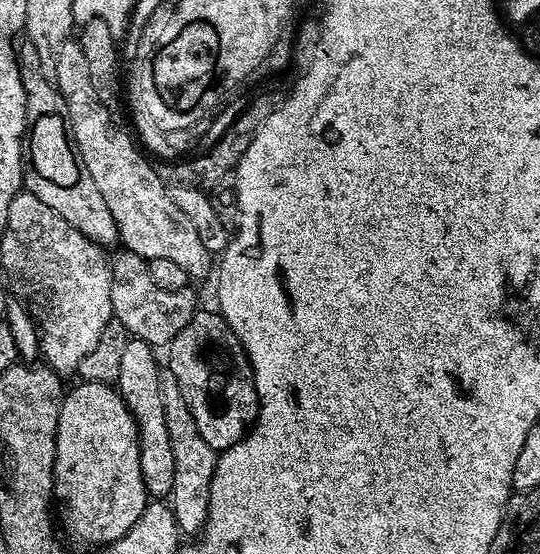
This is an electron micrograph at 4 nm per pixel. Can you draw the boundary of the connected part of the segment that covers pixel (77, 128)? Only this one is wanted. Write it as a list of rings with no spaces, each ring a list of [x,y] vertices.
[[[77,40],[66,41],[58,48],[52,68],[52,81],[66,104],[67,124],[80,163],[92,175],[100,195],[104,196],[108,209],[112,211],[121,244],[147,261],[152,258],[172,259],[172,263],[183,268],[191,280],[206,276],[212,269],[211,254],[202,244],[196,227],[177,207],[157,168],[146,161],[131,137],[112,121],[111,110],[106,108],[105,101],[98,98],[92,87],[88,62]]]

